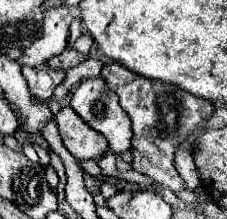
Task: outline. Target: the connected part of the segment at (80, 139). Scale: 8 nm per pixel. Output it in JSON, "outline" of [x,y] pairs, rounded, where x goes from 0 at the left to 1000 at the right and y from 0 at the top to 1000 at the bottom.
{"outline":[[[273,493],[247,521],[247,557],[282,667],[335,731],[441,731],[476,694],[476,648],[458,621],[370,566],[317,493]]]}

